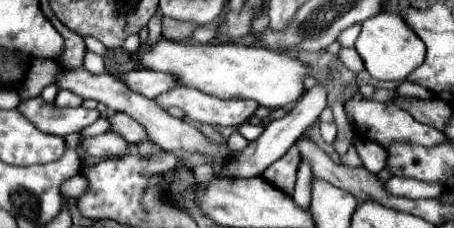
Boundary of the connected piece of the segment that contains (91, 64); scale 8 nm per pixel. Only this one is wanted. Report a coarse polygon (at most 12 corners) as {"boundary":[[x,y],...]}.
{"boundary":[[86,53],[84,67],[90,73],[104,73],[104,61],[96,53]]}

